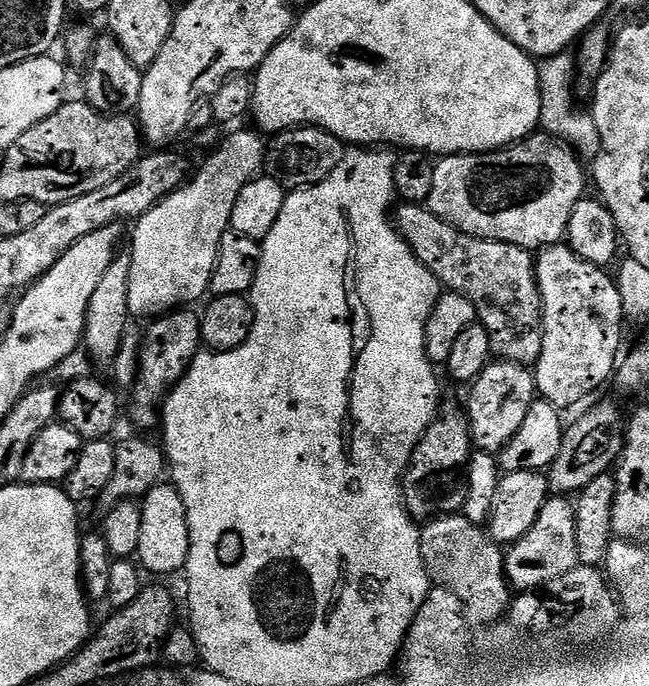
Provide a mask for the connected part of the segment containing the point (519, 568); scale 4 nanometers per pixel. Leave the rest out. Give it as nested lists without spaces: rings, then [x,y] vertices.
[[[564,494],[549,495],[548,501],[538,514],[538,522],[530,526],[530,530],[507,549],[504,558],[504,575],[513,589],[520,592],[531,592],[540,588],[554,578],[562,578],[570,570],[580,564],[578,558],[578,530],[576,529],[576,509],[573,501]]]

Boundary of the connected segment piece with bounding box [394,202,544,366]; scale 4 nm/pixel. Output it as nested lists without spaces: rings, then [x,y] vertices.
[[[401,203],[394,212],[394,223],[400,237],[412,248],[412,253],[434,274],[447,291],[462,294],[468,298],[479,324],[486,326],[486,334],[490,336],[493,357],[509,360],[525,366],[535,365],[542,352],[543,328],[540,326],[540,287],[536,284],[536,265],[529,249],[519,248],[497,240],[483,240],[477,236],[466,234],[450,222],[442,222],[434,213],[429,212],[424,204]]]

